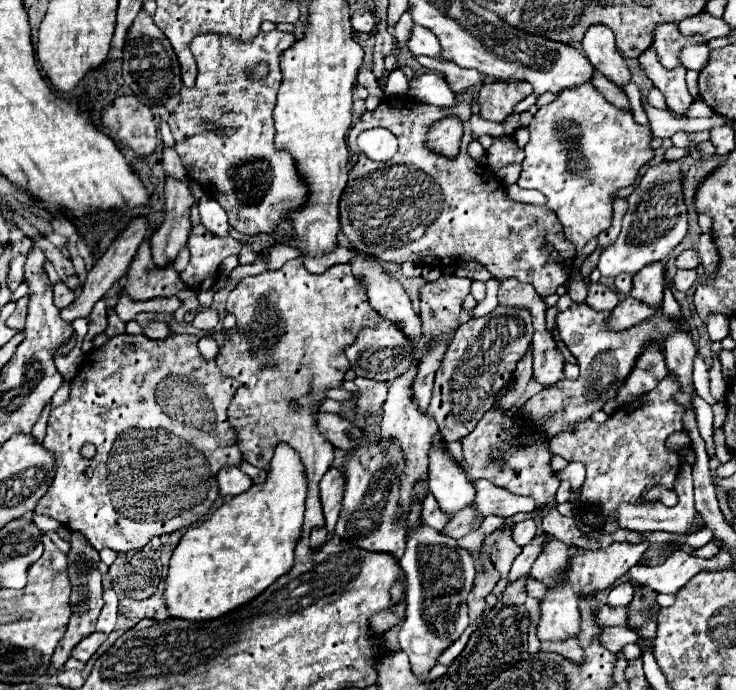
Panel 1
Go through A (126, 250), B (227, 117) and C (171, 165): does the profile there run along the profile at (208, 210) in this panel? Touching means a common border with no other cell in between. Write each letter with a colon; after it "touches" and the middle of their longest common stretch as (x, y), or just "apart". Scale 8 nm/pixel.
A: apart
B: touches (221, 207)
C: apart

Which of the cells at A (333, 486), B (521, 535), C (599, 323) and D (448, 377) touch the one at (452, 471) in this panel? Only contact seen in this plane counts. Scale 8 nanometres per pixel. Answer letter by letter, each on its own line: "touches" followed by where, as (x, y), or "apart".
A: apart
B: apart
C: apart
D: touches (442, 437)

